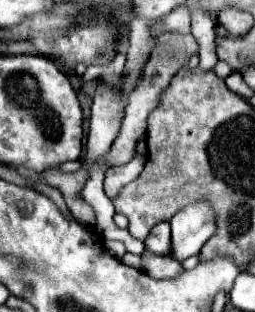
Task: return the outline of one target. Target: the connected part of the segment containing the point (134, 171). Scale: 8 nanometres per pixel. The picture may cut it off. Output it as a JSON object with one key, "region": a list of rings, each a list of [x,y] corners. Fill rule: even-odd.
{"region":[[[134,155],[134,159],[130,163],[126,163],[126,165],[110,167],[106,171],[106,179],[104,179],[104,191],[106,191],[106,195],[110,199],[116,199],[120,195],[120,191],[140,175],[144,163],[146,163],[144,157]]]}

